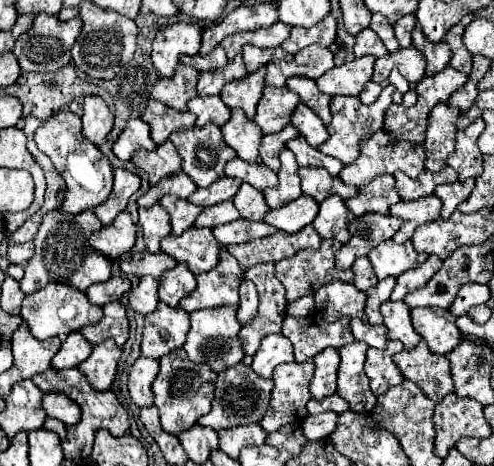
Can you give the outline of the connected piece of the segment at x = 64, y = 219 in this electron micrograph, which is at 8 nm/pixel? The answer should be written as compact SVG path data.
M51 211L49 215L43 215L43 223L33 239L35 255L29 259L25 277L21 279L21 289L27 295L39 287L45 287L47 283L67 283L79 291L85 291L89 285L111 277L111 261L89 245L89 237L93 233L91 211L83 211L81 215L85 217L83 221L79 215L69 215L63 211Z

